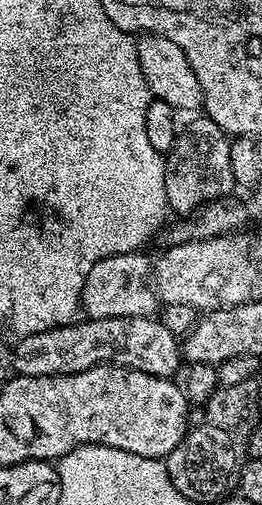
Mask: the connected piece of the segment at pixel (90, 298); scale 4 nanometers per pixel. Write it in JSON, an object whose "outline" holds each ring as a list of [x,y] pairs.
{"outline":[[[147,252],[116,253],[90,267],[82,287],[80,307],[85,318],[101,321],[115,317],[150,317],[157,312],[158,298],[150,280],[152,265]]]}

